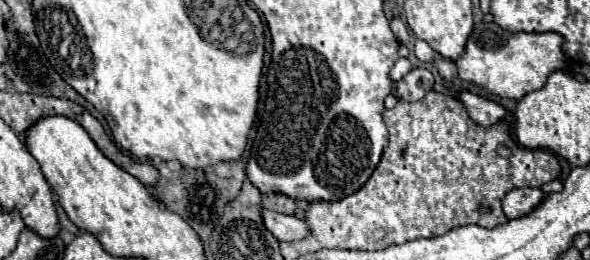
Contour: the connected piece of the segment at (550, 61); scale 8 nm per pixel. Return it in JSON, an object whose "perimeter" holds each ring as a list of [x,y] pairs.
{"perimeter":[[[484,20],[476,24],[474,32],[468,38],[466,52],[456,60],[458,76],[464,82],[478,84],[488,92],[500,98],[516,98],[520,100],[532,90],[540,90],[548,76],[554,70],[562,70],[568,64],[566,54],[562,52],[564,38],[556,32],[528,34],[528,32],[508,32],[494,24],[492,20]]]}

